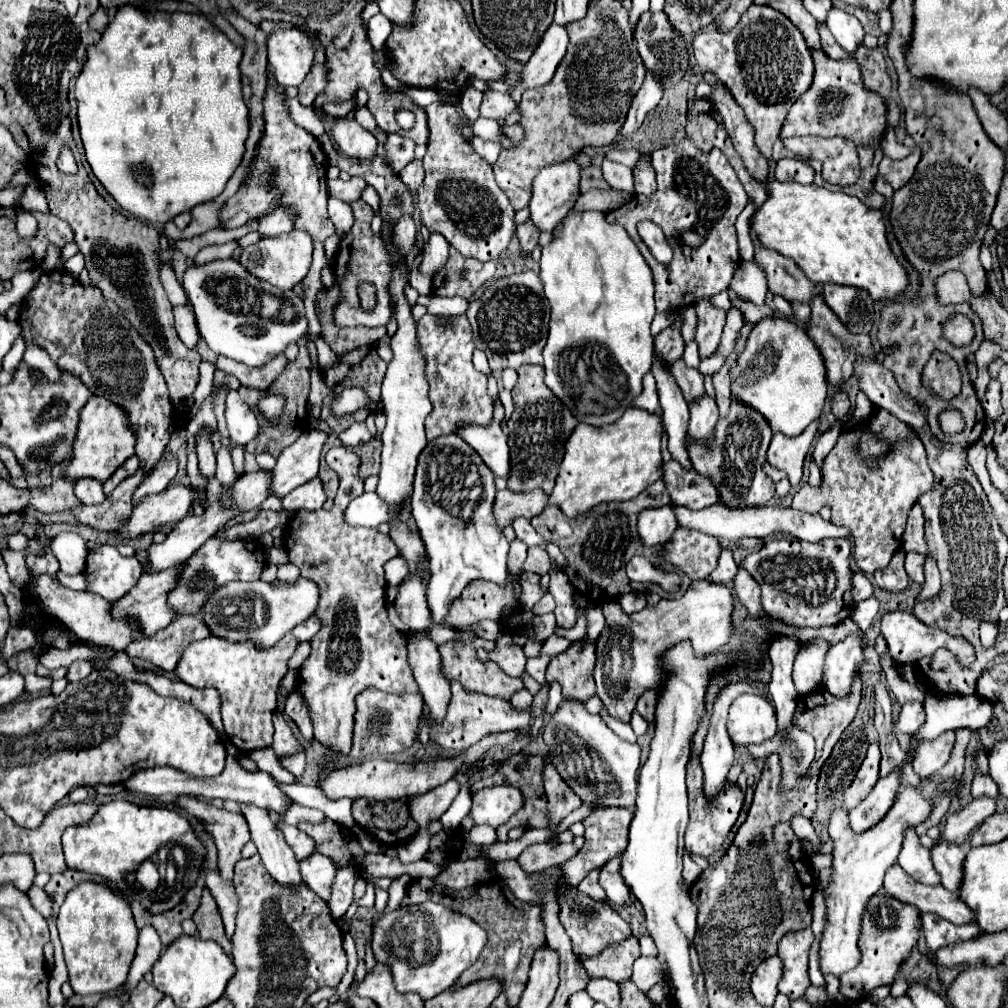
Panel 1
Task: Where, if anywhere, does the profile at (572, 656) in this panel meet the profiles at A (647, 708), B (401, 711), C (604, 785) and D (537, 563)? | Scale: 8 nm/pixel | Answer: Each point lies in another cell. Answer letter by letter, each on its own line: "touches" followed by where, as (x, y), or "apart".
A: apart
B: apart
C: touches (575, 699)
D: apart

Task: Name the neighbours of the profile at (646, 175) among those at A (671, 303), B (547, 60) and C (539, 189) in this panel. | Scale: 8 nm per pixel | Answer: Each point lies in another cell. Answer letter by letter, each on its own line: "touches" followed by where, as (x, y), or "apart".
A: touches (655, 180)
B: apart
C: apart

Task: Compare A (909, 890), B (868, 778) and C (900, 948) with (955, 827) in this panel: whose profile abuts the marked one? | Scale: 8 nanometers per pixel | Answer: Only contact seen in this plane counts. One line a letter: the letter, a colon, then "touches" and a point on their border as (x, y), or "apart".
A: apart
B: apart
C: apart

